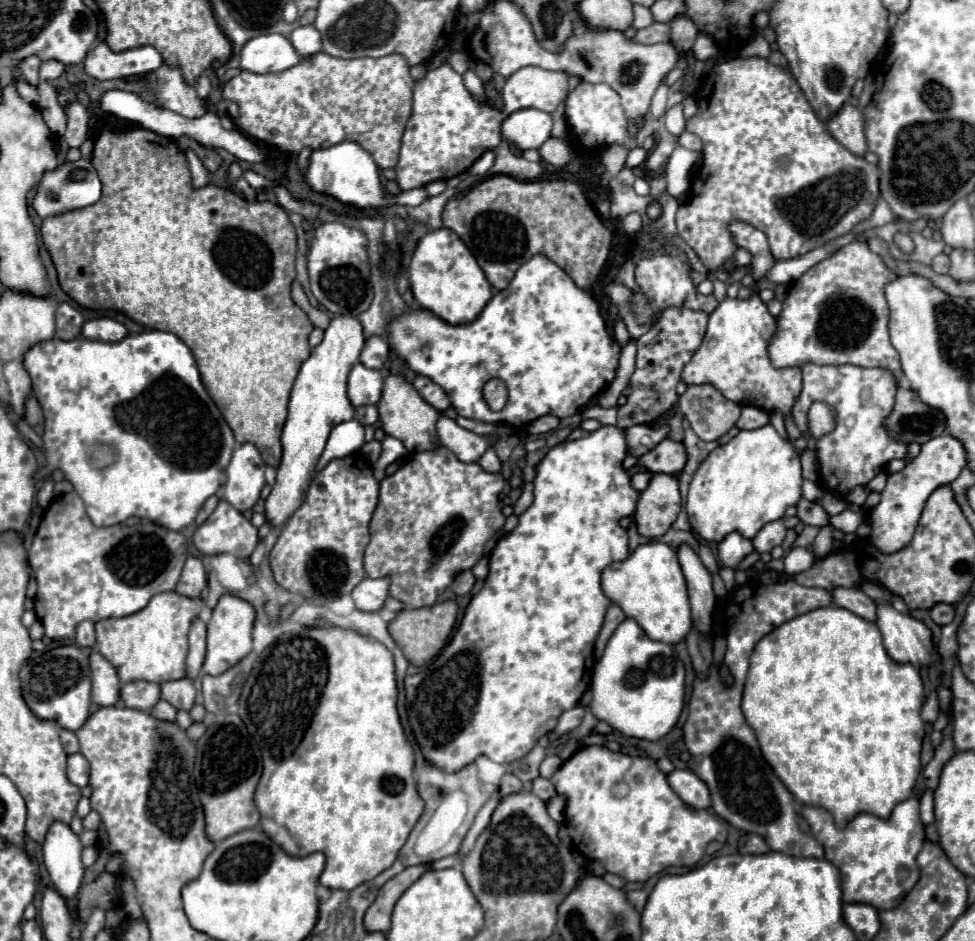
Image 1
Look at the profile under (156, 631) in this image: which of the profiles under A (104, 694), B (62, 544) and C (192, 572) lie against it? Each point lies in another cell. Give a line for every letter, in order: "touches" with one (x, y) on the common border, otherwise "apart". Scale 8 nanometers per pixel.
A: touches (109, 663)
B: touches (137, 610)
C: touches (186, 595)

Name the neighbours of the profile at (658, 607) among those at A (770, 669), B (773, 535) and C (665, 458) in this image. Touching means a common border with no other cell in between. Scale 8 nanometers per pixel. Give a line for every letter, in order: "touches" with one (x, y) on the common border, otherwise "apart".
A: apart
B: apart
C: apart

